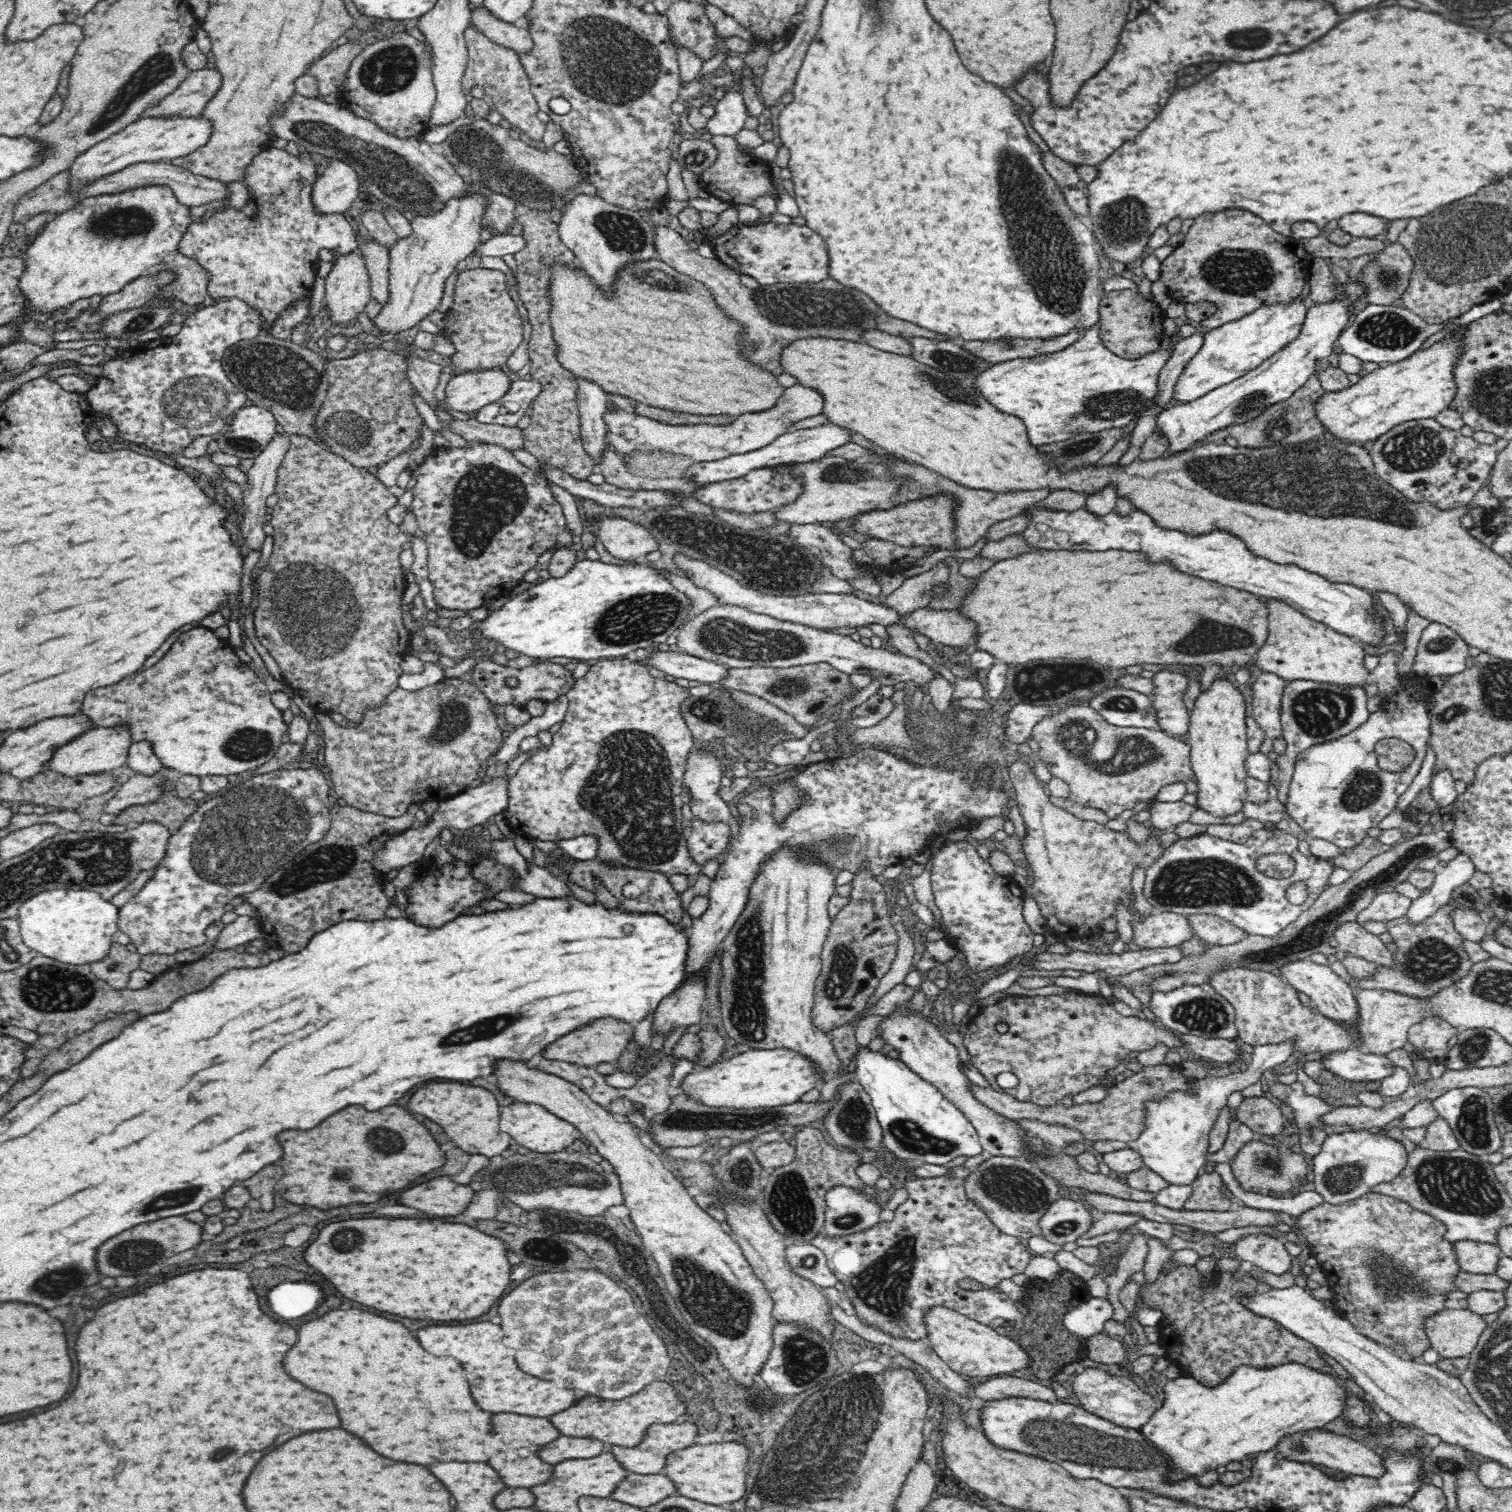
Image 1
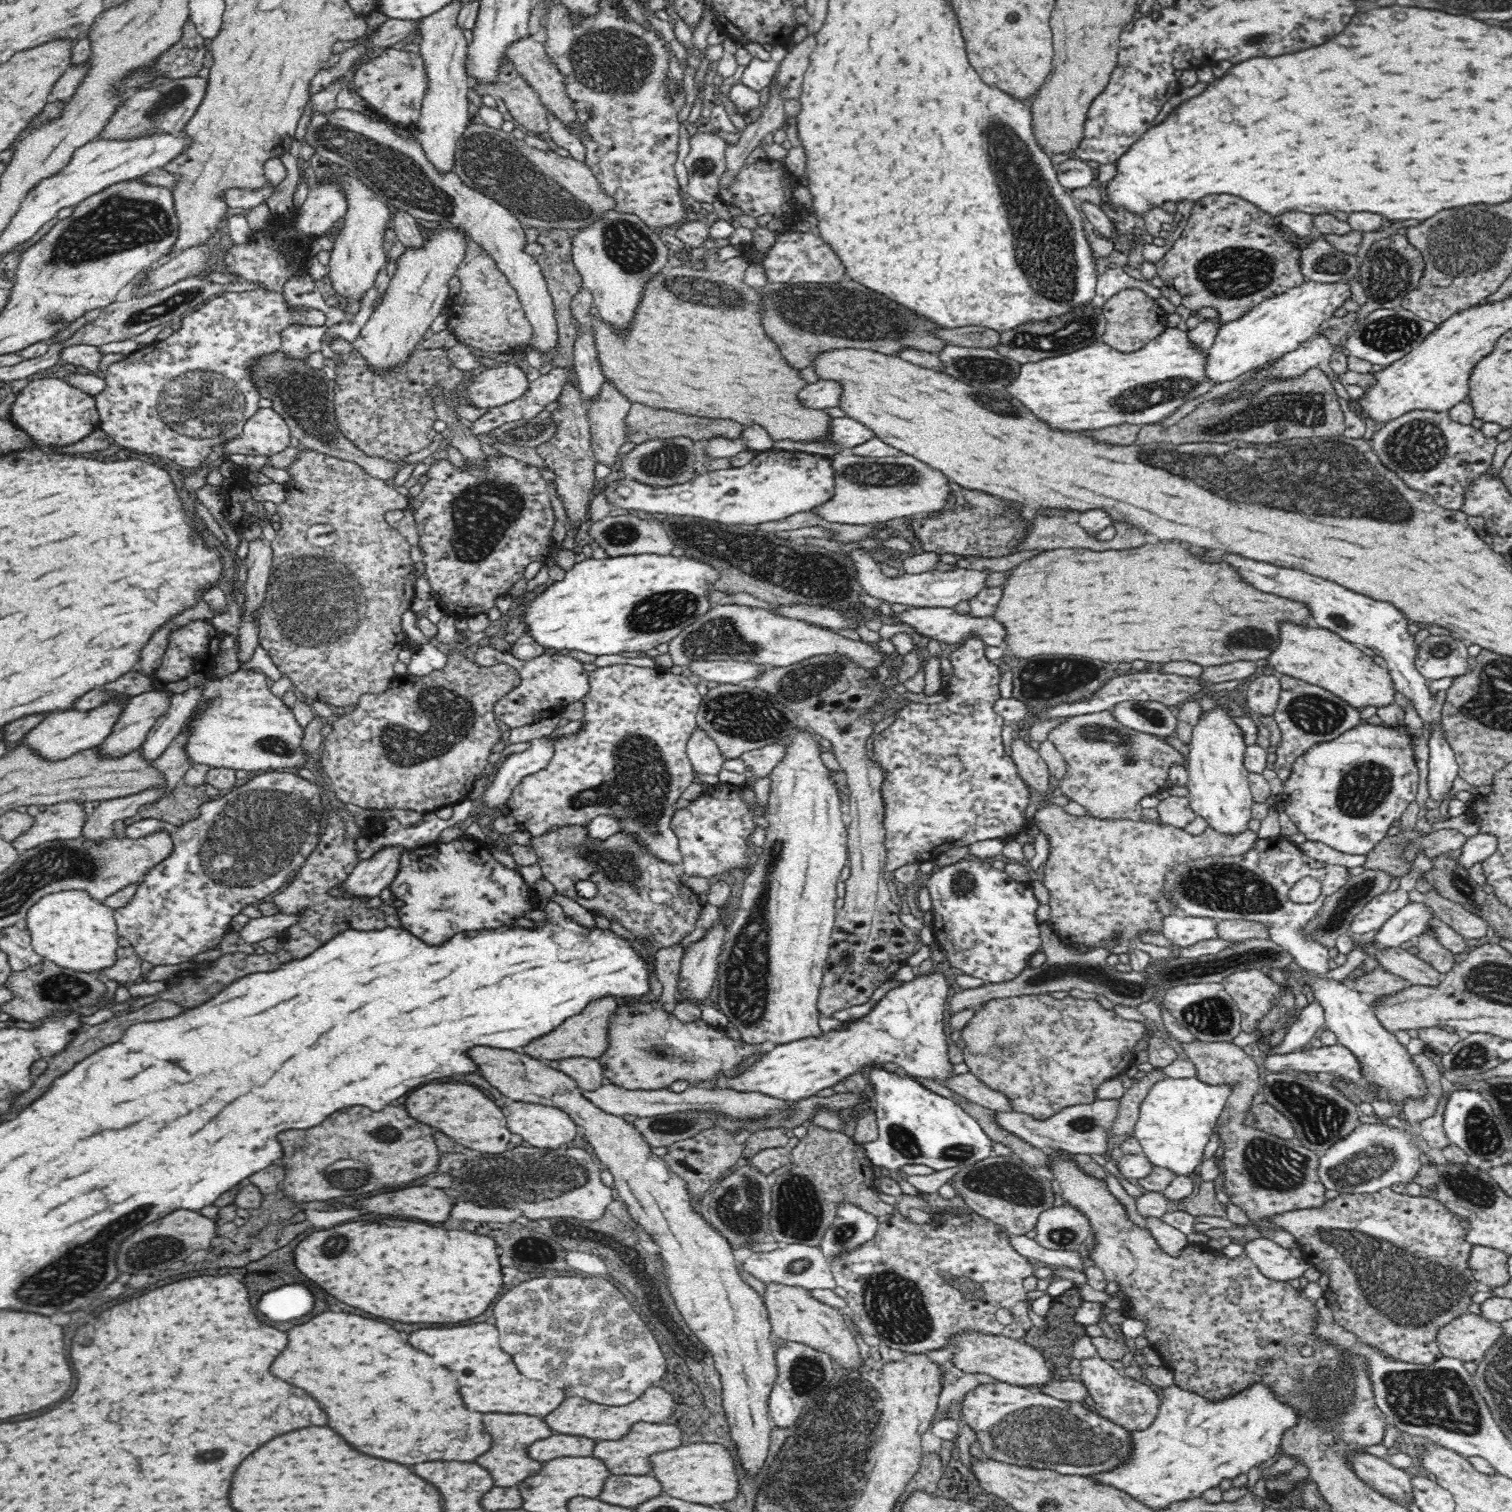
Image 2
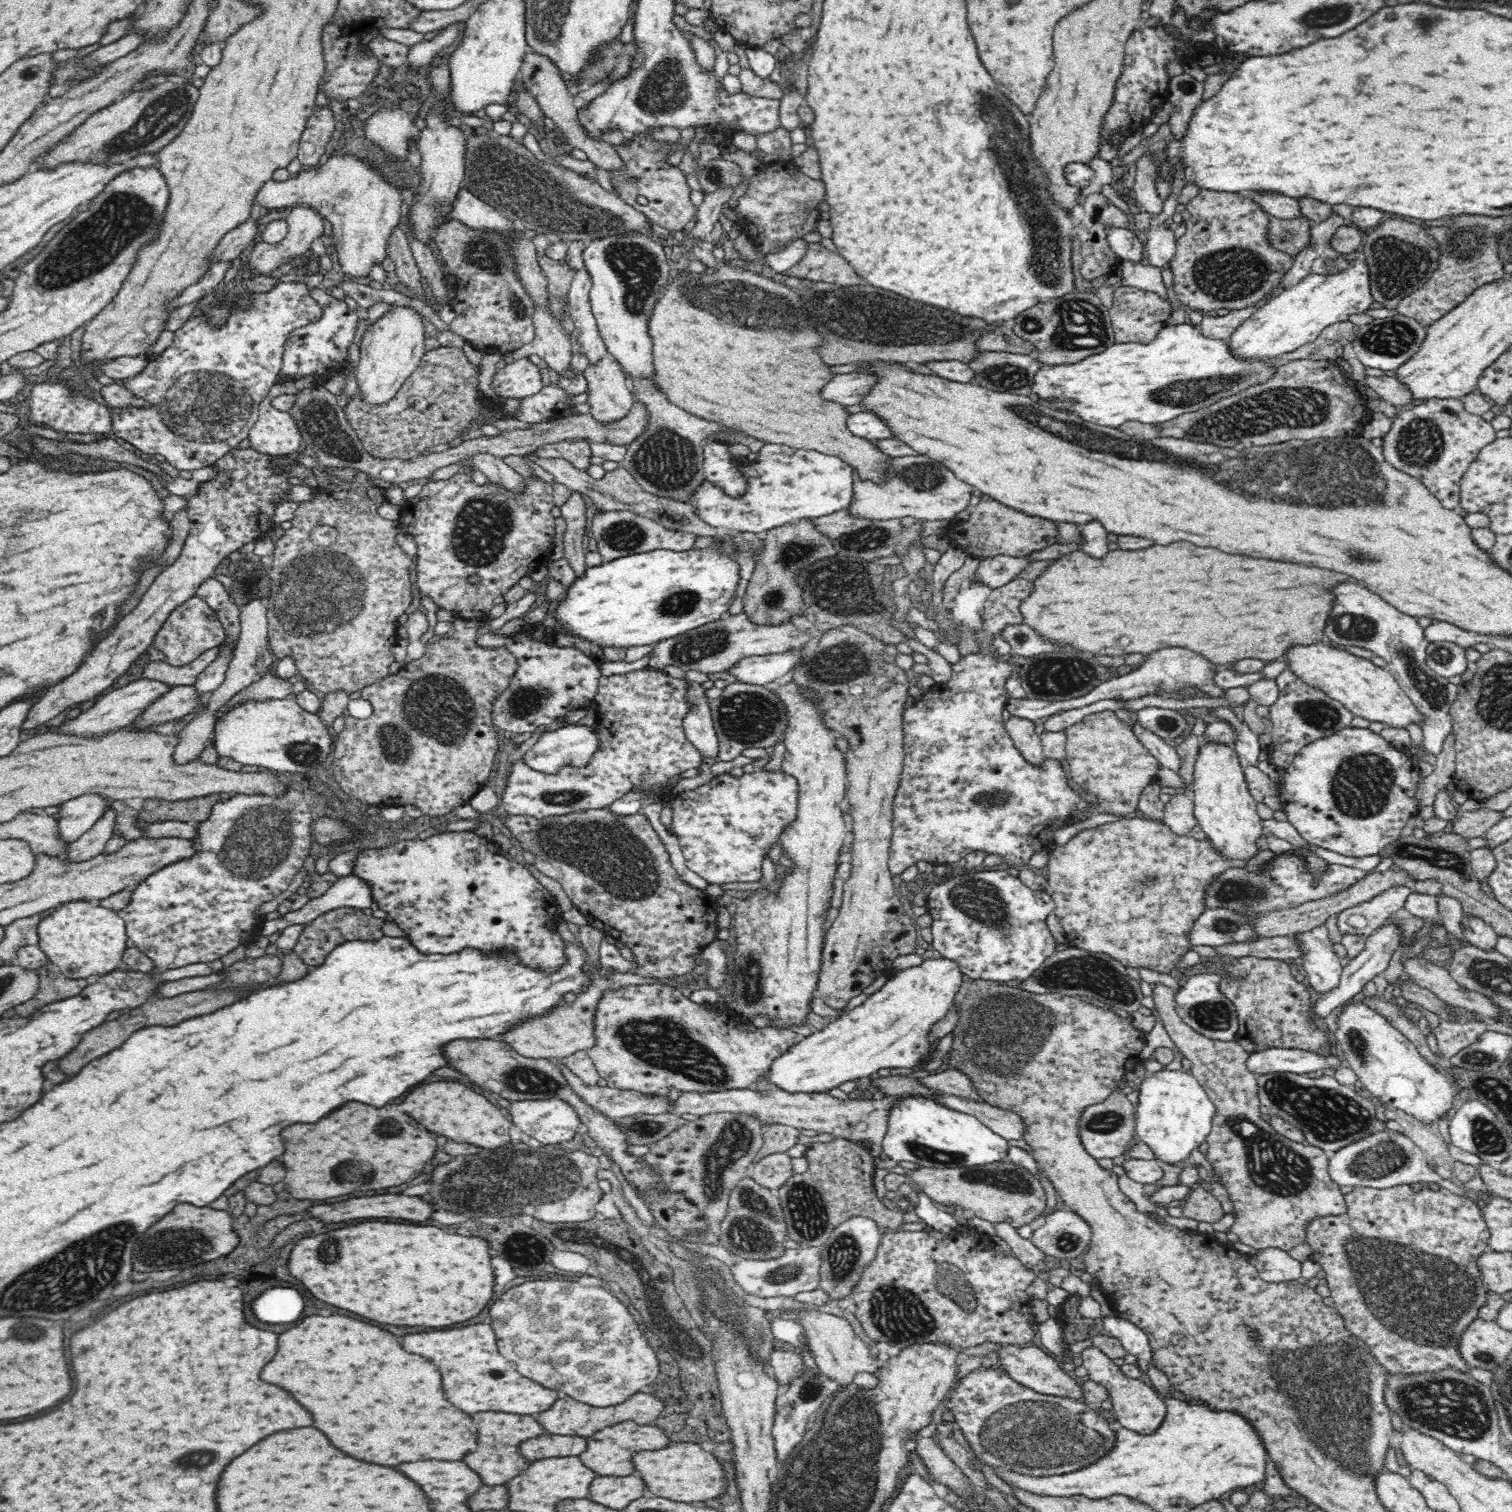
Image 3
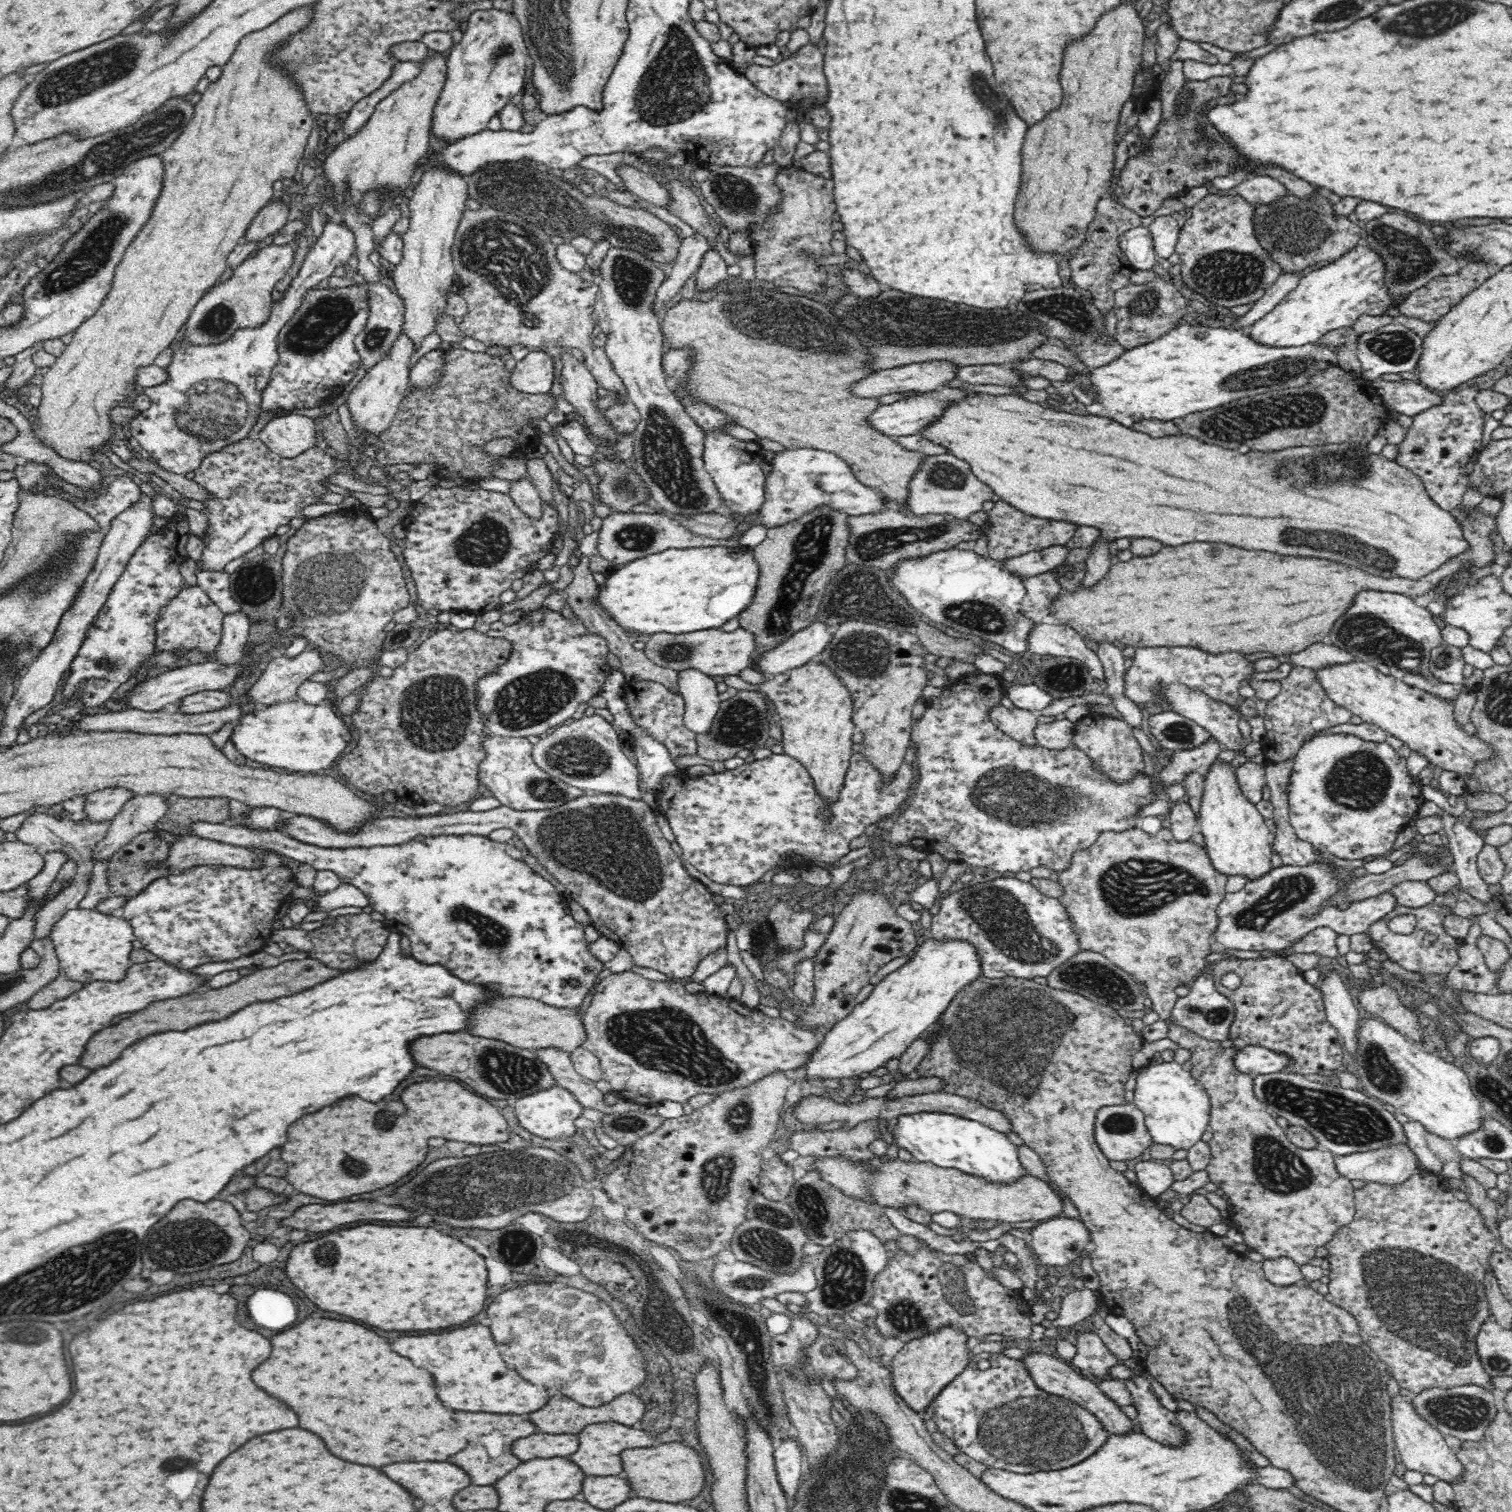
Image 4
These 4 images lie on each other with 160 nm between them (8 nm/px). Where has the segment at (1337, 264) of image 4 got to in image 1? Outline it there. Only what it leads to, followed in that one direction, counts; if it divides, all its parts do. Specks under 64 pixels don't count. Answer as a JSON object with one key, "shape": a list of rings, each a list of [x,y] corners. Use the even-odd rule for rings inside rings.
{"shape":[[[1299,299],[1294,300],[1292,304],[1266,306],[1243,316],[1240,320],[1203,331],[1204,342],[1200,350],[1192,356],[1193,360],[1190,360],[1180,374],[1178,382],[1174,384],[1172,399],[1180,403],[1198,400],[1211,390],[1224,386],[1260,366],[1274,352],[1278,352],[1298,336],[1310,306],[1312,302],[1306,306]]]}

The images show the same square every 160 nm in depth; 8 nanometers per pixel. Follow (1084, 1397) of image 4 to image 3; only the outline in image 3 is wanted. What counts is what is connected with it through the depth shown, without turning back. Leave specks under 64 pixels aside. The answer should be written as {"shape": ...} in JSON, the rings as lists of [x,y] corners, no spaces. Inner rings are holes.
{"shape":[[[1000,1344],[1000,1347],[994,1352],[996,1353],[997,1364],[1008,1373],[1012,1380],[1018,1381],[1022,1386],[1043,1395],[1082,1401],[1082,1387],[1078,1385],[1076,1380],[1068,1376],[1062,1366],[1058,1365],[1055,1358],[1050,1357],[1046,1350],[1043,1351],[1037,1347],[1023,1347],[1023,1345]]]}

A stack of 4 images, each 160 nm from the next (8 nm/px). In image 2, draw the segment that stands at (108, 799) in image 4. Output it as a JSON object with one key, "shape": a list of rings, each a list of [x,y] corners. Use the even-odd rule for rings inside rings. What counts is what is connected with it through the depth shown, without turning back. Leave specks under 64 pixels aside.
{"shape":[[[76,801],[50,805],[34,816],[32,826],[10,843],[19,853],[52,840],[71,840],[83,834],[87,819],[82,804]]]}

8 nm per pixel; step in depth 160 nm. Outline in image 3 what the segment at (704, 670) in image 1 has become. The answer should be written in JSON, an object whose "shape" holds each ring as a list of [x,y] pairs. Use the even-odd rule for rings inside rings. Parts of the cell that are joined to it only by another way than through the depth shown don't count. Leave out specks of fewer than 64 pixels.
{"shape":[[[788,651],[780,654],[749,656],[738,660],[725,672],[734,676],[738,683],[759,684],[764,686],[776,678],[788,674],[800,658],[800,651]]]}

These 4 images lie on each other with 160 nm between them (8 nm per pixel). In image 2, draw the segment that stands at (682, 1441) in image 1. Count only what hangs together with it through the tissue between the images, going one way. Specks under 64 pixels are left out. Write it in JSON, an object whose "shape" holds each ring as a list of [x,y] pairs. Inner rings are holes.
{"shape":[[[636,1423],[630,1428],[629,1434],[620,1440],[616,1442],[614,1442],[614,1440],[598,1442],[598,1444],[594,1446],[594,1458],[604,1460],[606,1466],[608,1466],[608,1470],[610,1470],[612,1474],[648,1475],[648,1472],[650,1472],[650,1460],[648,1460],[648,1458],[650,1458],[652,1454],[656,1454],[656,1452],[664,1452],[678,1448],[684,1437],[685,1433],[680,1430],[680,1427],[674,1424]]]}

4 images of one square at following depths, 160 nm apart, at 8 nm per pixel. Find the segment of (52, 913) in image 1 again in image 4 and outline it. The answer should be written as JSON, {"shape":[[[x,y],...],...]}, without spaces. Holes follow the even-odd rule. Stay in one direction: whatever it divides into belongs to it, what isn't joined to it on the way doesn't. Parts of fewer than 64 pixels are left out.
{"shape":[[[74,908],[62,916],[48,937],[52,939],[54,951],[65,975],[74,981],[86,983],[94,980],[122,980],[132,952],[135,939],[132,925],[119,913],[106,914],[99,910]]]}

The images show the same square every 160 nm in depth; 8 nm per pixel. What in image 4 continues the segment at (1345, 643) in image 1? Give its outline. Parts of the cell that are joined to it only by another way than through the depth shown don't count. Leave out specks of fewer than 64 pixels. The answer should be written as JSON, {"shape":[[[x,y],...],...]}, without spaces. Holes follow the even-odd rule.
{"shape":[[[1369,661],[1330,664],[1316,668],[1316,679],[1330,700],[1360,717],[1364,723],[1380,727],[1390,736],[1406,743],[1412,751],[1424,755],[1432,768],[1441,768],[1458,775],[1472,775],[1474,766],[1489,760],[1493,751],[1481,742],[1470,727],[1458,728],[1454,723],[1454,701],[1438,697],[1378,671]]]}

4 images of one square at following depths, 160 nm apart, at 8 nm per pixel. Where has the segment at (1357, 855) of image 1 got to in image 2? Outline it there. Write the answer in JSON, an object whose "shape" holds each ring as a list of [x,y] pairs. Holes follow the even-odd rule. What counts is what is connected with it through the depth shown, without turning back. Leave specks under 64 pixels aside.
{"shape":[[[1416,829],[1400,831],[1396,835],[1382,838],[1377,846],[1365,856],[1366,861],[1362,867],[1364,869],[1382,869],[1388,870],[1396,876],[1404,876],[1410,872],[1410,866],[1401,860],[1401,855],[1407,846],[1416,836],[1419,836]]]}

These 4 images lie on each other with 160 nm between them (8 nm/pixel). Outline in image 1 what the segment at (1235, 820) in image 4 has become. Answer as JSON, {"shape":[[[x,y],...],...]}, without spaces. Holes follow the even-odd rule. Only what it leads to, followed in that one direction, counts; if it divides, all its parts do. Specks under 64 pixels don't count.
{"shape":[[[1214,678],[1210,686],[1202,690],[1198,696],[1196,696],[1196,700],[1194,700],[1194,709],[1190,711],[1190,725],[1188,730],[1188,744],[1191,747],[1190,752],[1190,761],[1191,767],[1193,768],[1194,775],[1196,775],[1196,779],[1198,779],[1198,792],[1197,792],[1197,807],[1202,808],[1202,810],[1206,810],[1206,812],[1210,812],[1215,816],[1230,816],[1230,814],[1236,814],[1236,812],[1240,812],[1242,810],[1242,806],[1244,806],[1244,802],[1246,802],[1246,788],[1245,781],[1247,780],[1247,773],[1244,768],[1247,757],[1249,756],[1249,749],[1247,748],[1247,725],[1246,725],[1246,701],[1244,695],[1242,695],[1242,690],[1240,687],[1236,687],[1236,684],[1232,683],[1232,681],[1226,678]]]}

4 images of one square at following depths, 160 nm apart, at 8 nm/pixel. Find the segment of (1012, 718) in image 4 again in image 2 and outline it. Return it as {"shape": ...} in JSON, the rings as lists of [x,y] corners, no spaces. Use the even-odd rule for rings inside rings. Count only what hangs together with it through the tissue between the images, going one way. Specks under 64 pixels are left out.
{"shape":[[[1022,738],[1014,739],[1011,758],[1019,778],[1032,793],[1038,795],[1040,808],[1031,820],[1047,837],[1050,848],[1048,859],[1040,868],[1040,881],[1050,894],[1048,922],[1060,924],[1053,926],[1053,929],[1064,938],[1064,942],[1070,940],[1074,944],[1086,944],[1094,948],[1105,946],[1110,950],[1116,944],[1126,945],[1129,940],[1136,939],[1140,930],[1162,930],[1162,918],[1179,913],[1172,901],[1160,891],[1164,882],[1164,872],[1170,866],[1203,857],[1244,855],[1258,840],[1258,833],[1250,829],[1238,834],[1223,834],[1209,826],[1200,835],[1190,835],[1184,829],[1164,825],[1158,821],[1102,820],[1096,817],[1075,816],[1048,801],[1051,775],[1048,765],[1039,756],[1035,745],[1026,744]]]}

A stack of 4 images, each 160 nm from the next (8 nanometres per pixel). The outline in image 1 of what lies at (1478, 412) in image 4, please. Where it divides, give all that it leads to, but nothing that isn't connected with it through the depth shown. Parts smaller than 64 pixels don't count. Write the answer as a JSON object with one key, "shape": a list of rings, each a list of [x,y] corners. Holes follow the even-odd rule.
{"shape":[[[1411,420],[1398,424],[1386,434],[1372,441],[1368,450],[1376,474],[1390,486],[1396,488],[1410,502],[1428,502],[1441,511],[1467,506],[1476,493],[1488,482],[1495,465],[1498,450],[1494,445],[1480,444],[1473,437],[1463,436],[1460,431],[1446,428],[1434,420]]]}

